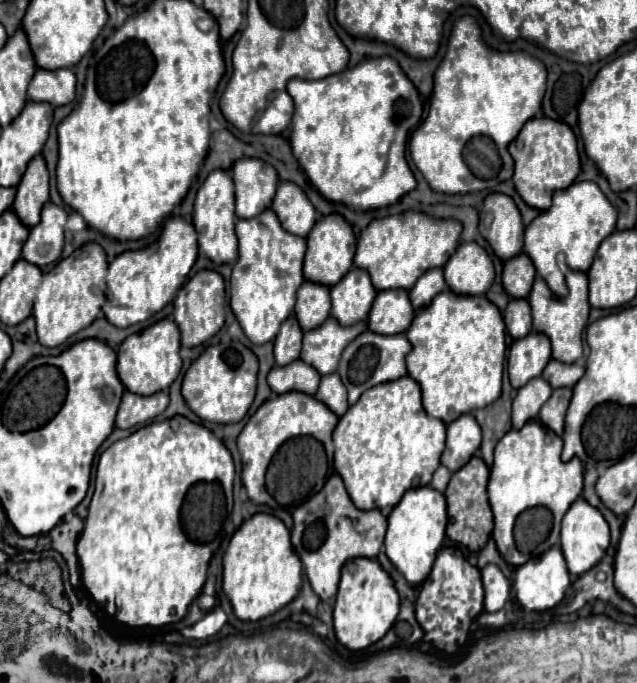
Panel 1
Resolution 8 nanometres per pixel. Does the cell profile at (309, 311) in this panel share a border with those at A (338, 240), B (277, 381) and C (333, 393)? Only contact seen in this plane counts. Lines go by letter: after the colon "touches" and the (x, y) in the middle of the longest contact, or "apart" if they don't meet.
A: touches (317, 283)
B: apart
C: apart

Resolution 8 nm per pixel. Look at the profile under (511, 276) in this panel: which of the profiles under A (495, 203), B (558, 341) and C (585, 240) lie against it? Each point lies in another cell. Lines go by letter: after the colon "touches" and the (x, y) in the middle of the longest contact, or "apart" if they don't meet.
A: touches (514, 255)
B: touches (531, 287)
C: touches (531, 261)

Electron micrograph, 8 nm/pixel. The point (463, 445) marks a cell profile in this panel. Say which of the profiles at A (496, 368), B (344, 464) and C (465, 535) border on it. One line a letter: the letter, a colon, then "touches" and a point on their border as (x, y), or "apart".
A: touches (459, 416)
B: touches (444, 444)
C: touches (464, 465)

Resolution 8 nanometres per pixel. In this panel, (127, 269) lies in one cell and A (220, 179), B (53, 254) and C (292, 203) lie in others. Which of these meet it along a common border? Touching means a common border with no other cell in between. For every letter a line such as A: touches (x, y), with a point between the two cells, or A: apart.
A: touches (195, 231)
B: apart
C: apart

